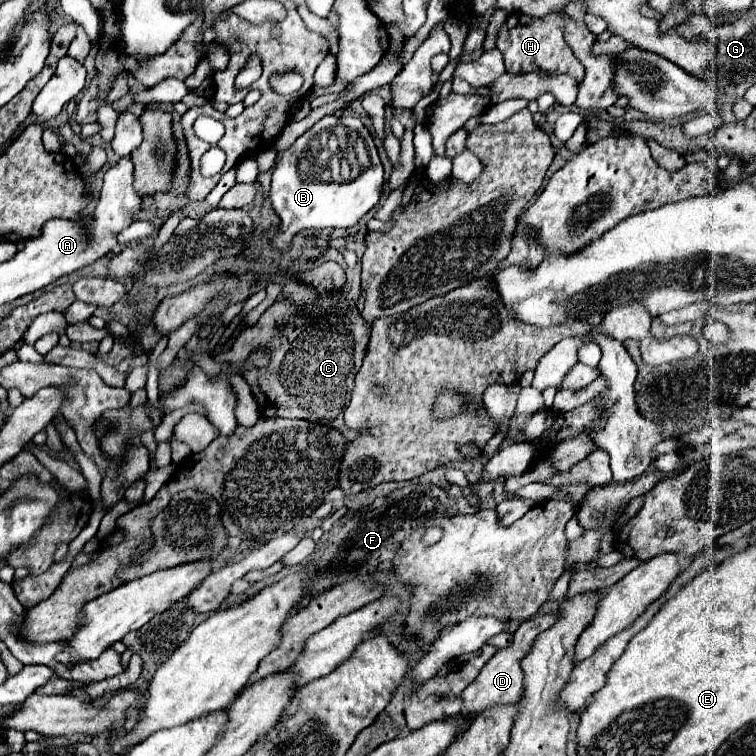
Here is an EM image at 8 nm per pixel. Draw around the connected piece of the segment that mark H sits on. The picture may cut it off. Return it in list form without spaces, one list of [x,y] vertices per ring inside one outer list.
[[[551,13],[541,19],[521,15],[521,19],[517,21],[507,21],[507,31],[499,37],[499,51],[503,53],[507,73],[511,75],[525,75],[529,71],[545,75],[569,73],[577,77],[577,81],[583,81],[585,69],[581,61],[573,55],[571,47],[565,43],[563,31],[565,31],[565,15],[559,13]]]

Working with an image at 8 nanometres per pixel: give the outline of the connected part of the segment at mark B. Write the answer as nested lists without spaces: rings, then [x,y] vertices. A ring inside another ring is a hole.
[[[327,115],[305,131],[283,155],[273,171],[271,203],[281,217],[281,235],[277,249],[284,253],[290,248],[295,233],[301,229],[347,229],[357,225],[383,195],[383,165],[375,151],[375,143],[361,119],[353,115]],[[317,137],[317,149],[305,149]],[[355,139],[363,139],[369,155],[369,165],[361,171],[341,171],[341,159],[331,157],[331,147],[353,147]]]

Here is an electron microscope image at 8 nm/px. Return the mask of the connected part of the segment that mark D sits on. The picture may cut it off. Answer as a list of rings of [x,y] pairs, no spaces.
[[[559,611],[557,613],[547,613],[547,615],[535,615],[527,621],[523,621],[515,635],[513,635],[513,641],[509,647],[505,649],[499,649],[495,657],[491,657],[487,661],[487,665],[483,667],[483,671],[479,673],[479,677],[463,691],[463,711],[459,711],[461,715],[477,715],[481,711],[485,711],[487,707],[491,707],[493,703],[517,703],[521,697],[523,697],[523,669],[521,669],[521,661],[523,657],[531,651],[535,639],[539,633],[543,633],[545,629],[553,627],[559,619]]]

